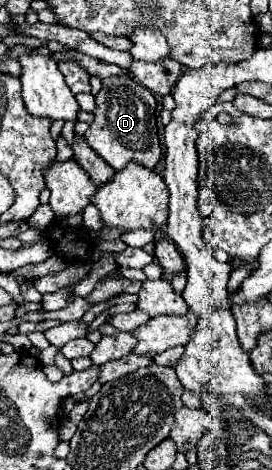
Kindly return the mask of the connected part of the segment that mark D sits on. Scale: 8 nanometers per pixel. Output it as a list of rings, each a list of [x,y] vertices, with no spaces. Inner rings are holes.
[[[131,75],[105,77],[101,91],[95,97],[95,119],[85,133],[85,141],[95,149],[113,169],[123,169],[129,161],[137,161],[145,167],[157,167],[161,159],[161,147],[155,125],[155,97],[149,89],[139,85]]]

